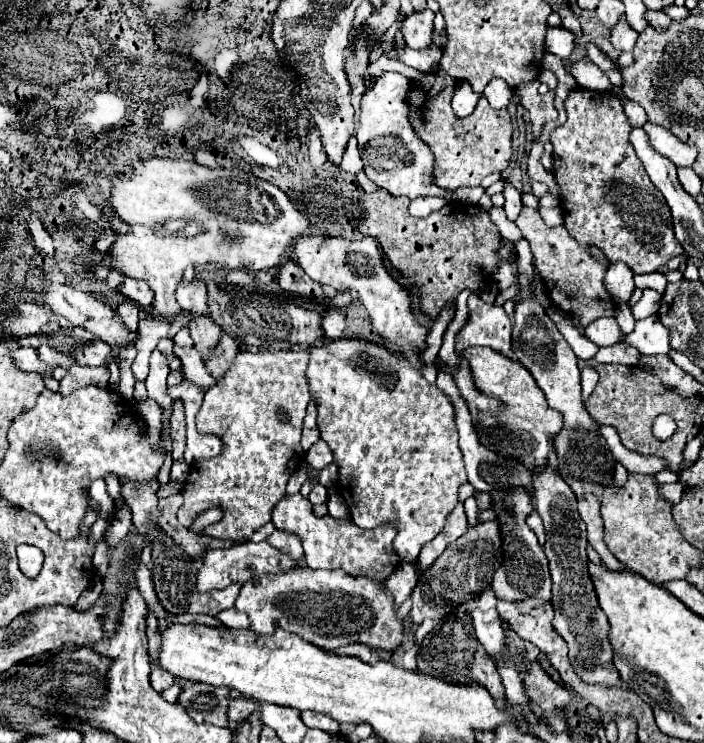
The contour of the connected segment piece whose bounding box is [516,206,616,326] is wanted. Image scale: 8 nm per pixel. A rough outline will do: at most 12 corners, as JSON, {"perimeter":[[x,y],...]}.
{"perimeter":[[522,206],[530,242],[558,308],[582,326],[614,316],[608,262],[594,260],[564,226]]}

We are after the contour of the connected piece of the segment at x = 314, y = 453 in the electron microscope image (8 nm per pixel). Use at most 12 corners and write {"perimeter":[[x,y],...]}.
{"perimeter":[[320,439],[305,453],[313,469],[321,470],[333,461],[327,443]]}

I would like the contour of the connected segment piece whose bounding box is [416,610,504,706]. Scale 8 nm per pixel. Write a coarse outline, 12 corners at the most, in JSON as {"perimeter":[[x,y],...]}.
{"perimeter":[[466,610],[446,614],[418,650],[418,670],[478,680],[504,702],[494,660]]}

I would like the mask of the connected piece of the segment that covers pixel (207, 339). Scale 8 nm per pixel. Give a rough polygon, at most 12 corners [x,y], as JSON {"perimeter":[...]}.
{"perimeter":[[208,314],[192,316],[194,348],[214,356],[222,330]]}

